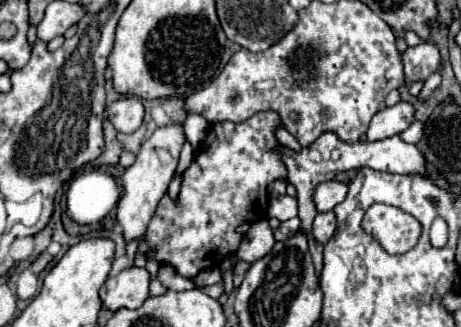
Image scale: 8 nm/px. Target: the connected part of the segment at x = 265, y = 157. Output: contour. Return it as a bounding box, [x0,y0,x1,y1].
[146,111,288,279]

